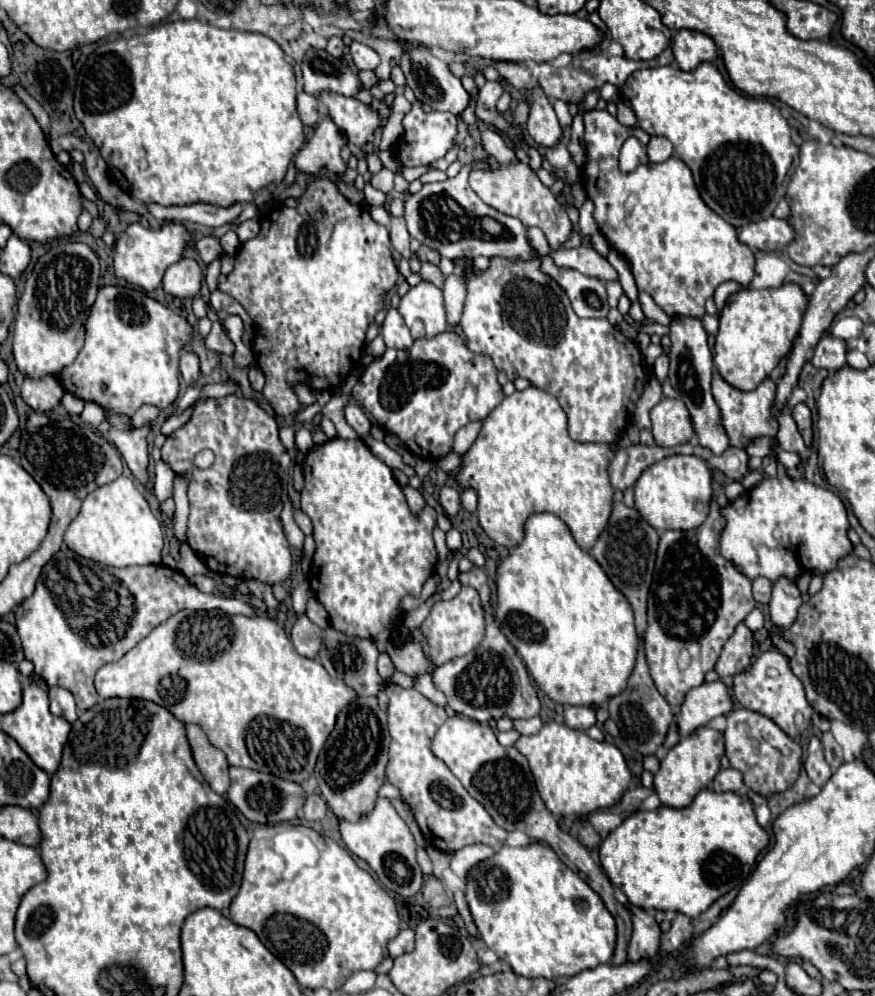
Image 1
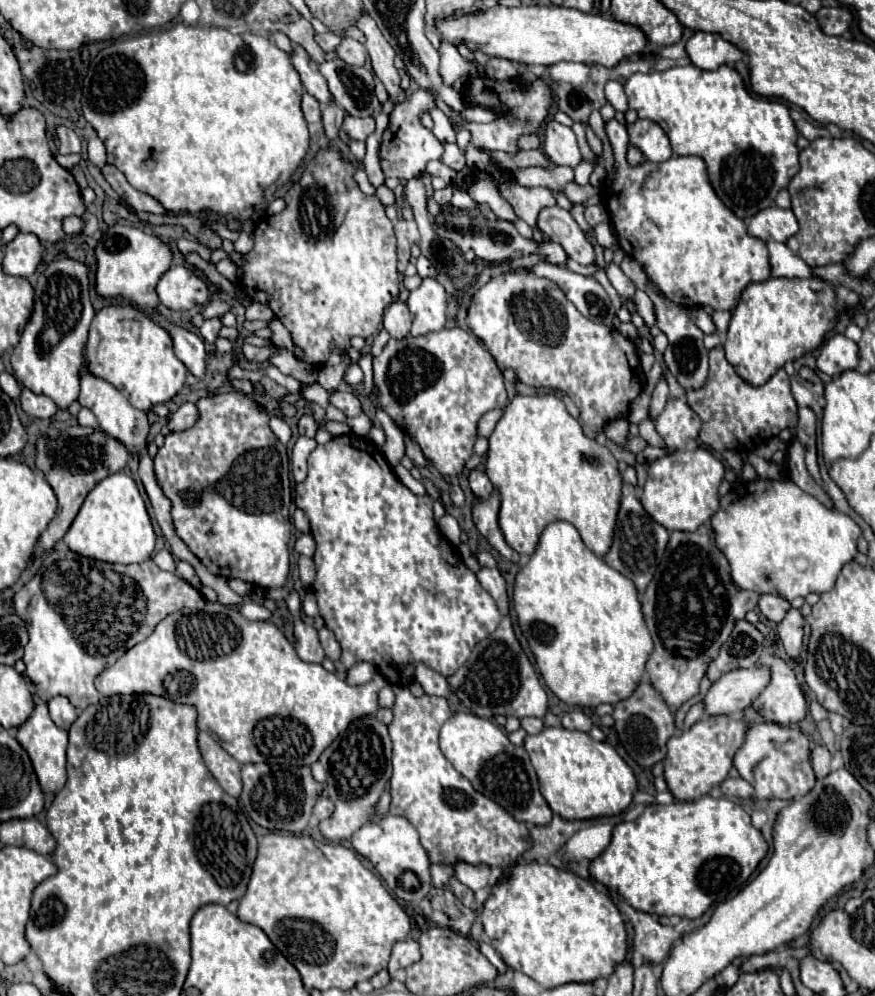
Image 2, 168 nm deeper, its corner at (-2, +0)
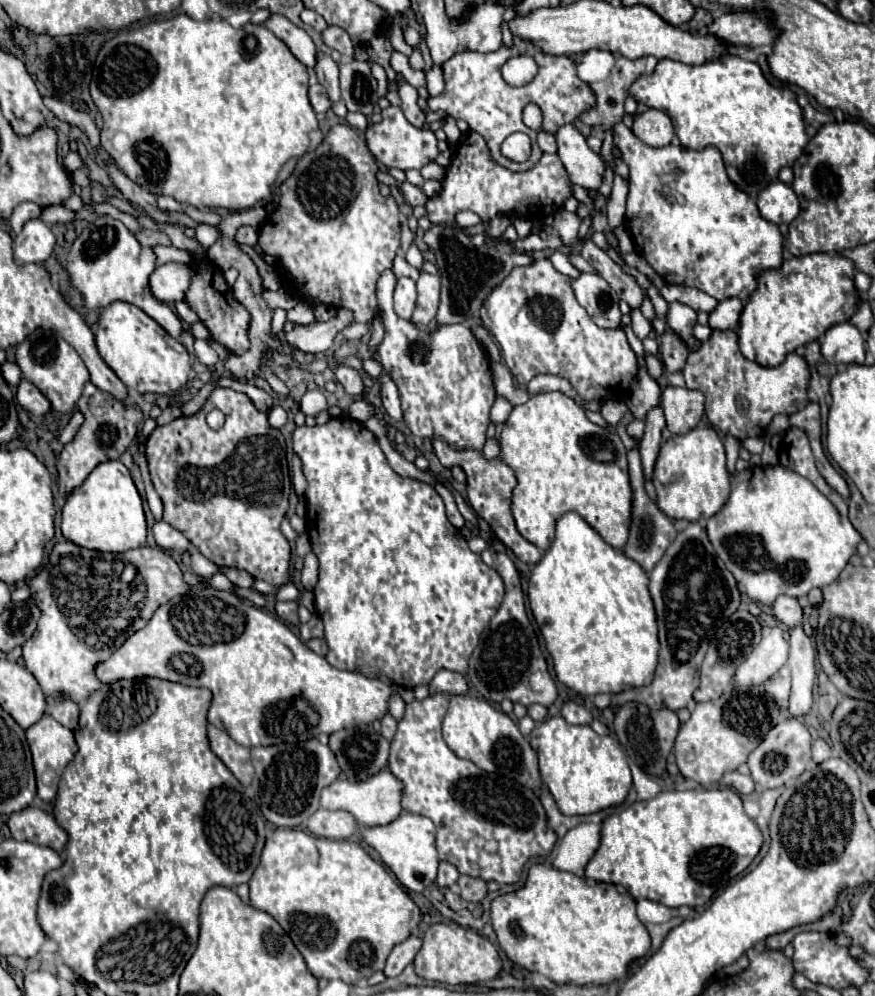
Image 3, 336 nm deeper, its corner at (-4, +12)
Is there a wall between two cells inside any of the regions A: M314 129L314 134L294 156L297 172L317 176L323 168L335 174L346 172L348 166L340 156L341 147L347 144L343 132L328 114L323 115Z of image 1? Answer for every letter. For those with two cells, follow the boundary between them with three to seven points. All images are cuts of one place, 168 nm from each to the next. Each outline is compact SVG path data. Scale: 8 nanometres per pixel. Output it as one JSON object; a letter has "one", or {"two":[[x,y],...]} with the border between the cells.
{"A":"one"}

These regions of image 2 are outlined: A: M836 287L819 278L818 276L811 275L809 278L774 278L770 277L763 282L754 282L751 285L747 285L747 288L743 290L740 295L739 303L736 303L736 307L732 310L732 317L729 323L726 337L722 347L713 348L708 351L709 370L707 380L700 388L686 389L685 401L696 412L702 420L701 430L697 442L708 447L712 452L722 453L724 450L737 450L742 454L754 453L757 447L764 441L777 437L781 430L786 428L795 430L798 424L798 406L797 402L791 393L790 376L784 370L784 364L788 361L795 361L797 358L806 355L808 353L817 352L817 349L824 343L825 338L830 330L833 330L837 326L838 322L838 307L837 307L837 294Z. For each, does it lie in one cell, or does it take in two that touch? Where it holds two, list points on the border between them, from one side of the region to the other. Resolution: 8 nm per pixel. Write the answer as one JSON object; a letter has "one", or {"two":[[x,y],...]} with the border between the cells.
{"A":{"two":[[723,347],[728,363],[741,377],[753,385],[760,385],[781,367],[783,368]]}}

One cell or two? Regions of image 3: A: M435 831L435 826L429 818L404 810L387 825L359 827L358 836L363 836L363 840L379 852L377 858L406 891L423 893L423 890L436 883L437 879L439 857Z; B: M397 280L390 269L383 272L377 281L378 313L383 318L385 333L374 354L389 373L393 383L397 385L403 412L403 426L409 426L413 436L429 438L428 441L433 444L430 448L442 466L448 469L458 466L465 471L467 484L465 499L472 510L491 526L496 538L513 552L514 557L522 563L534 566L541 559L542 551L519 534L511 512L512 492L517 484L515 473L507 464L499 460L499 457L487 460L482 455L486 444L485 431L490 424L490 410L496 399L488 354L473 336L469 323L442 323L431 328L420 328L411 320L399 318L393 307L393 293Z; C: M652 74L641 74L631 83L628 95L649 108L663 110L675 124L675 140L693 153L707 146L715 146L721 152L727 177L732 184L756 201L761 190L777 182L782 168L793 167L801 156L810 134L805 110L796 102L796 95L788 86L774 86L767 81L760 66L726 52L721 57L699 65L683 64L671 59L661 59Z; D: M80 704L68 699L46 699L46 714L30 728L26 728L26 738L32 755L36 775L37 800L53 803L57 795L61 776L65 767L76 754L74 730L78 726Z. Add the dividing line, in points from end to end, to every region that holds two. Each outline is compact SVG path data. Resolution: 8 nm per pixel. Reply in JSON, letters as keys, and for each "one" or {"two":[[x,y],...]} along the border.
{"A":"one","B":{"two":[[430,440],[442,440],[451,448],[459,451],[481,451]]},"C":"one","D":{"two":[[46,714],[49,713],[73,731]]}}

